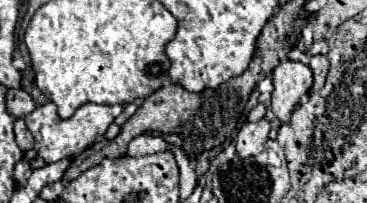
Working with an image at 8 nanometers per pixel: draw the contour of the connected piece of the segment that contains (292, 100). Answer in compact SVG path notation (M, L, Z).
M283 59L273 69L273 85L275 89L273 89L273 99L271 99L271 111L281 123L287 123L299 99L307 95L307 91L311 89L313 73L301 61Z

